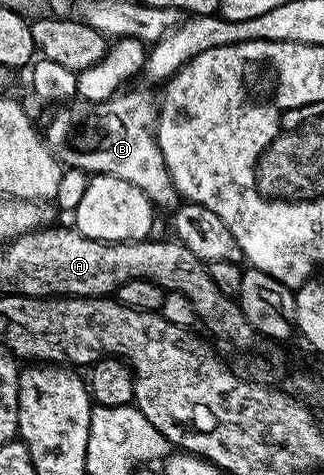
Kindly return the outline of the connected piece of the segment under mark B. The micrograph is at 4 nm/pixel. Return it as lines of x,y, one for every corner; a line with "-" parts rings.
128,91
102,103
77,101
72,104
73,108
58,106
49,124
43,127
43,138
54,157
61,160
66,168
83,171
90,176
119,177
139,188
153,202
154,208
176,208
179,196
154,131
158,100
154,96
152,99
145,91

